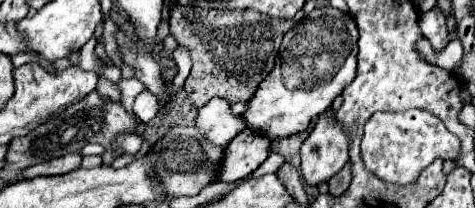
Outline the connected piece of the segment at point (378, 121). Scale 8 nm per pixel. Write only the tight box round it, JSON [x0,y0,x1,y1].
[361,109,459,185]

